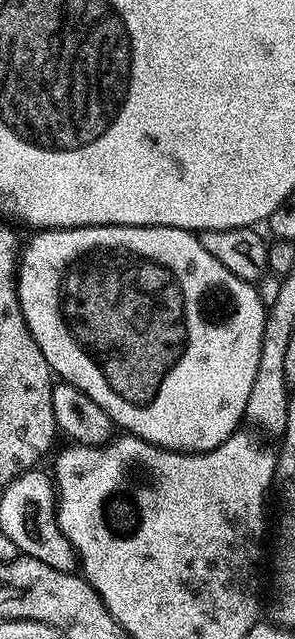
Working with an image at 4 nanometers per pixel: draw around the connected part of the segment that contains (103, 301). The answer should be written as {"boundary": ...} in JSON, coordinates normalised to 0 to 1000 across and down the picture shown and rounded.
{"boundary":[[[278,351],[237,360],[129,360],[108,369],[115,372],[88,385],[81,380],[78,390],[64,397],[58,462],[64,463],[64,476],[78,488],[78,501],[105,520],[119,538],[132,538],[166,577],[180,581],[183,587],[210,599],[251,603],[254,607],[278,610],[312,626],[322,626],[322,631],[336,632],[363,651],[373,653],[386,668],[451,679],[461,685],[481,685],[512,695],[546,698],[556,704],[603,704],[624,710],[685,710],[705,704],[742,701],[742,695],[756,695],[780,682],[807,678],[814,667],[803,665],[820,665],[831,640],[837,638],[837,620],[851,620],[851,604],[864,601],[864,585],[878,582],[878,554],[892,545],[892,513],[898,512],[905,496],[905,479],[885,473],[881,457],[861,443],[837,438],[810,438],[810,432],[797,432],[797,427],[773,424],[742,407],[729,407],[725,401],[715,401],[715,396],[688,388],[688,382],[678,380],[675,371],[658,362],[580,357],[566,351]]]}

